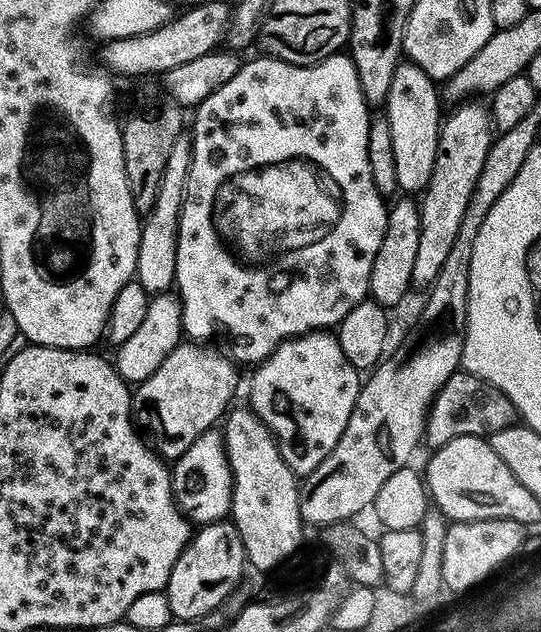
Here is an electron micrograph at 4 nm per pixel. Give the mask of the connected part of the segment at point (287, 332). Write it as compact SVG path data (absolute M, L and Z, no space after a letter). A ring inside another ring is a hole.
M337 52L313 61L311 64L299 66L283 62L275 56L263 57L256 58L253 62L245 61L236 75L231 76L230 80L226 81L226 84L222 84L216 91L210 92L195 107L196 119L193 122L191 119L190 122L192 163L188 177L188 191L184 197L180 223L178 224L178 260L176 261L174 286L178 291L182 308L184 334L189 339L204 344L211 339L208 337L215 332L216 325L220 325L232 337L230 354L240 364L243 362L252 362L251 364L265 362L287 338L299 338L302 334L324 332L329 328L339 327L340 321L358 303L369 297L370 272L374 268L374 256L378 256L378 248L382 248L382 236L386 232L389 208L385 195L378 192L378 188L374 184L374 176L370 172L370 156L368 155L370 107L364 98L362 84L358 80L358 72L354 68L351 57L347 53ZM290 154L306 154L306 156L312 156L318 162L322 162L336 176L336 180L342 184L344 194L338 198L336 196L326 198L326 196L330 196L330 192L328 194L324 192L316 170L312 170L312 168L308 170L306 164L280 166L274 162L274 160L290 156ZM304 216L310 216L310 222L322 222L322 224L310 224L310 230L306 230Z

